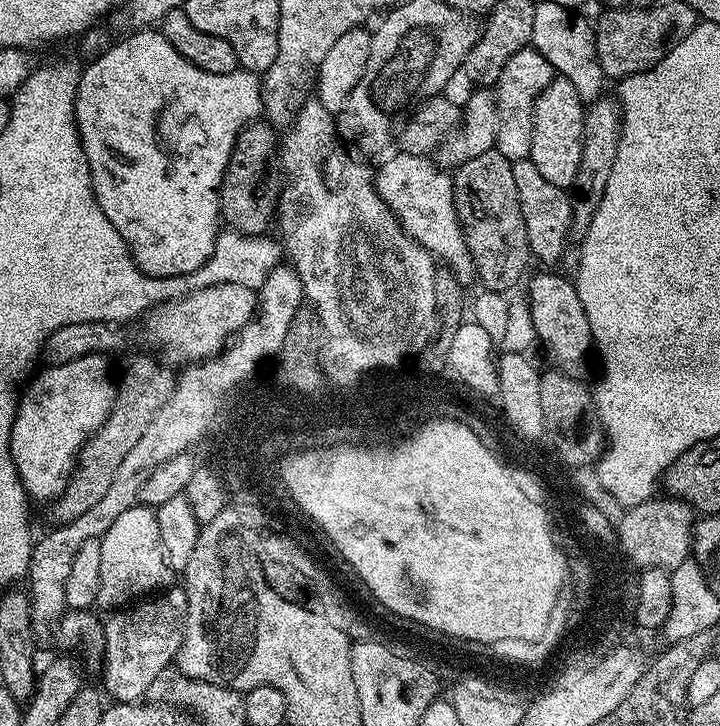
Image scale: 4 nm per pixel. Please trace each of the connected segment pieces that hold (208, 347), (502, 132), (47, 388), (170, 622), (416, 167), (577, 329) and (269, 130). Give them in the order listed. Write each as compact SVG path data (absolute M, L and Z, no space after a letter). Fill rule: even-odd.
M211 284L195 288L177 300L156 305L147 313L148 340L154 347L160 348L159 355L173 365L205 361L220 352L226 342L252 321L257 307L257 293L246 286Z
M534 47L523 48L502 66L502 74L498 74L494 85L496 113L498 114L498 130L494 151L502 154L507 160L527 160L532 145L532 115L538 94L550 86L554 70L546 58Z
M104 354L74 358L65 364L45 367L45 372L27 381L16 405L10 454L24 491L33 501L51 502L64 492L80 449L112 413L118 384L114 376L112 380L108 360Z
M170 586L117 611L114 619L105 621L102 678L105 693L117 703L141 701L147 695L150 683L175 661L180 652L188 623L189 600L188 592L176 587Z
M397 151L381 168L374 172L378 194L416 243L431 252L437 261L451 269L457 280L471 281L474 276L472 255L466 246L464 231L456 213L456 196L452 192L453 177L441 170L427 155L415 156ZM429 160L429 161L428 161Z
M540 270L532 281L529 279L526 301L532 311L533 326L539 347L544 347L546 355L552 359L551 367L566 376L584 378L588 372L588 355L593 355L592 331L582 310L582 302L576 293L575 283L564 276L555 276L555 271Z
M257 118L252 121L252 123L248 124L243 130L238 134L238 138L236 139L236 148L232 152L232 157L230 158L230 162L228 163L228 168L224 171L224 181L222 182L222 186L220 187L220 214L223 220L223 223L227 225L231 231L240 232L244 236L263 236L265 233L269 231L268 227L273 227L274 219L278 214L278 205L280 202L280 194L282 191L282 179L280 180L280 176L282 177L282 168L278 163L278 132L273 125L269 124L267 119Z

